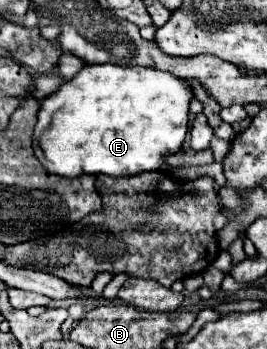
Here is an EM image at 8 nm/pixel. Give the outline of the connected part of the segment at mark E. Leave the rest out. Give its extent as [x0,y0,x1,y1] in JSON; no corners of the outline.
[38,65,192,177]

